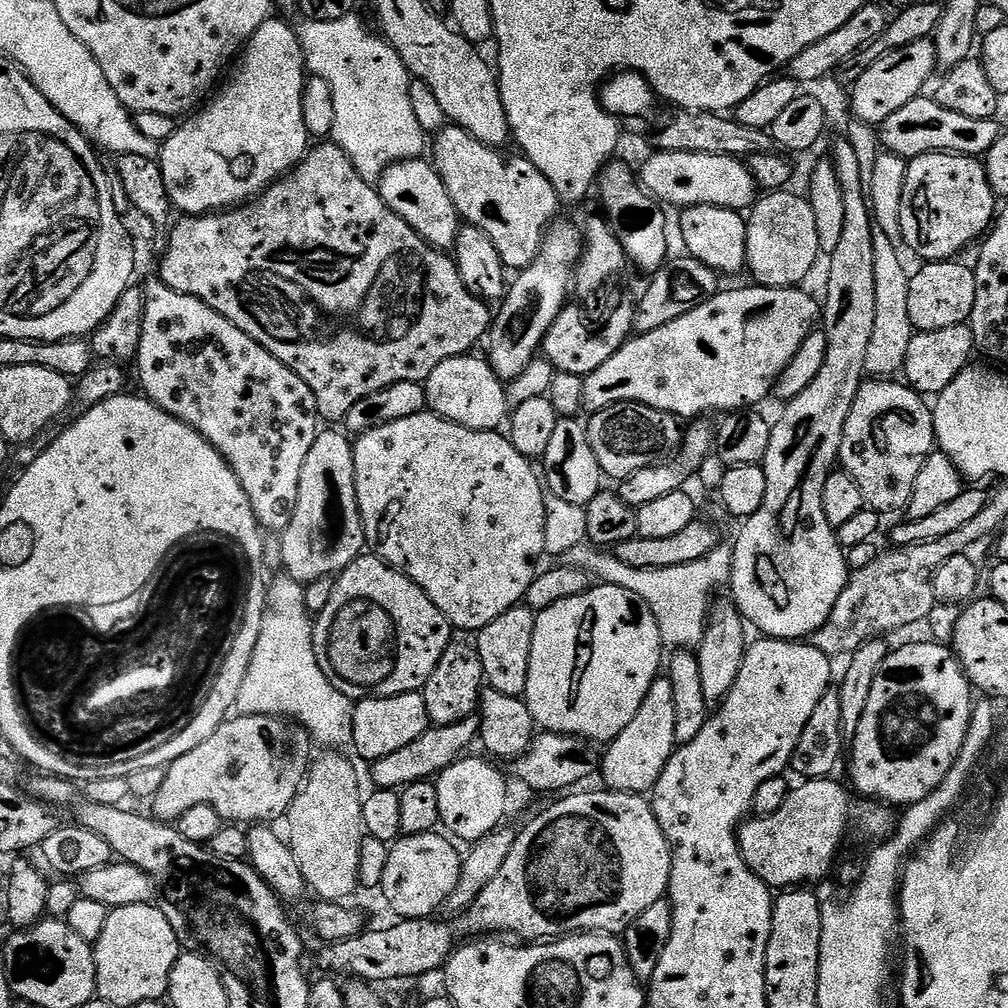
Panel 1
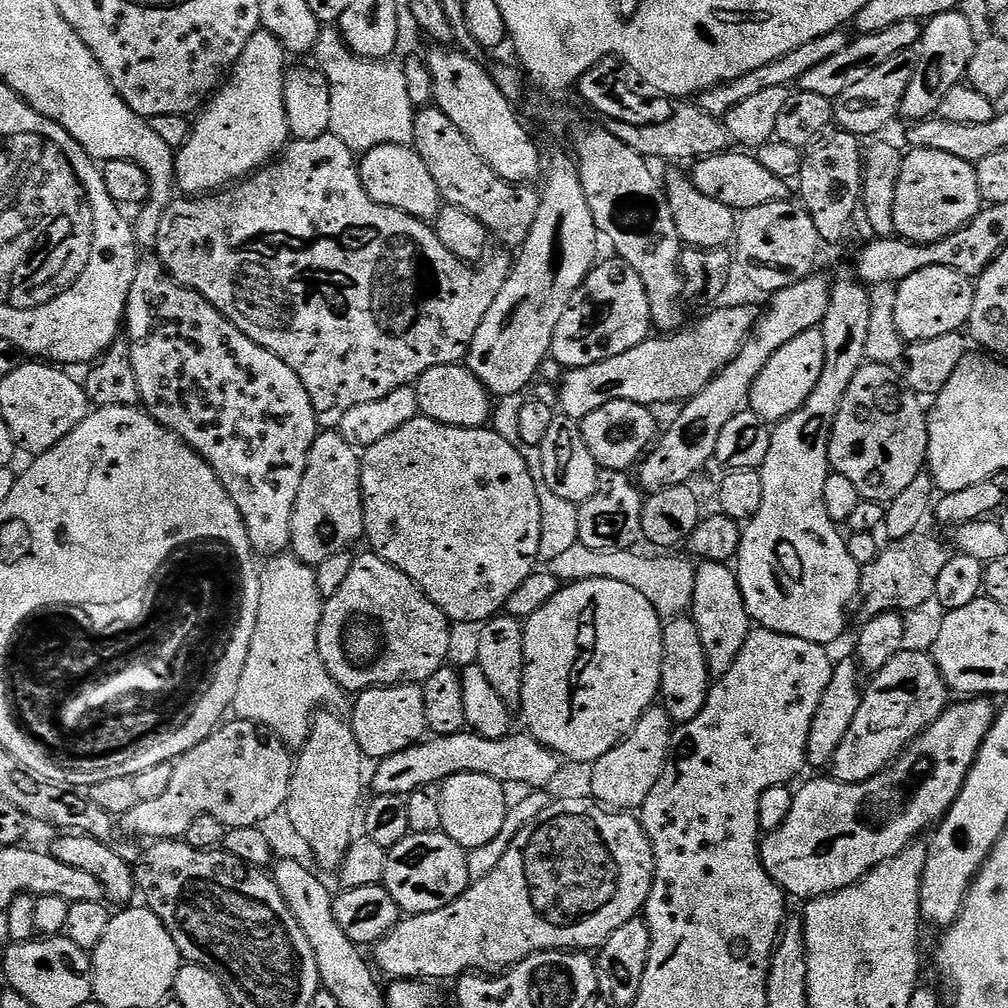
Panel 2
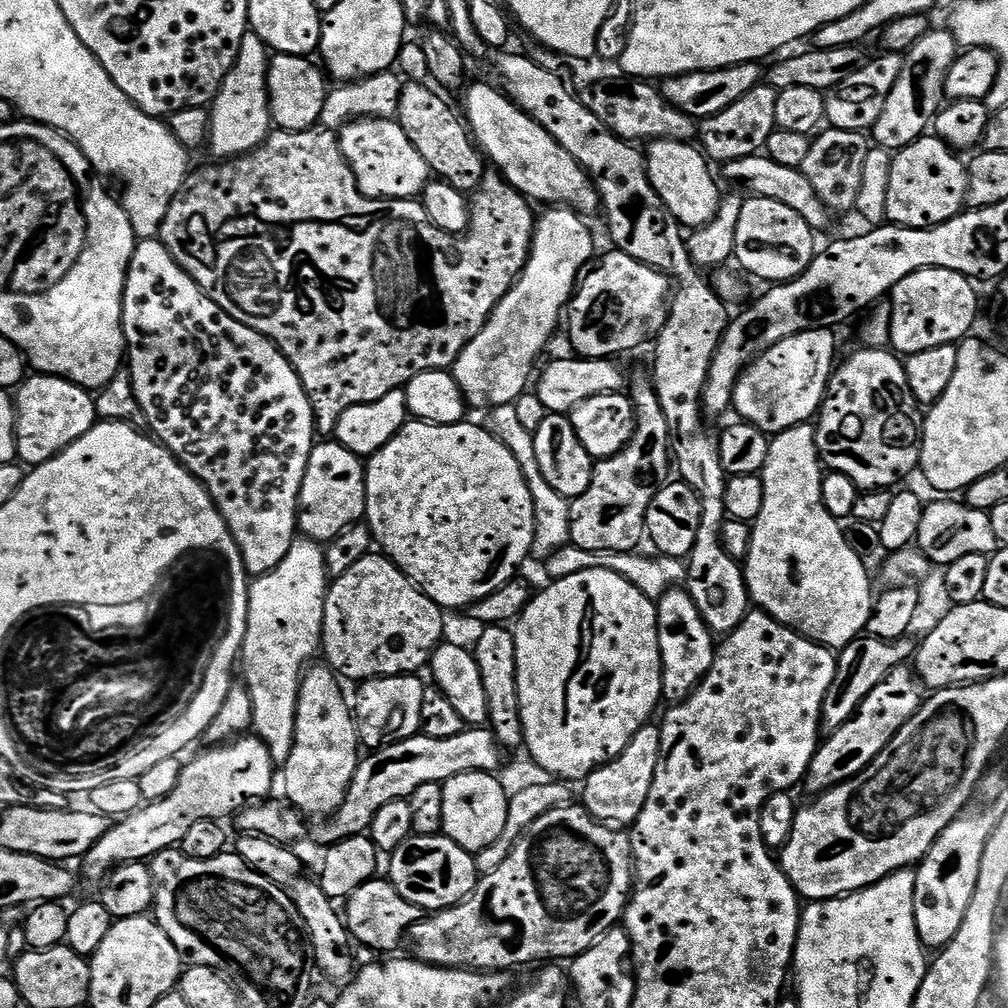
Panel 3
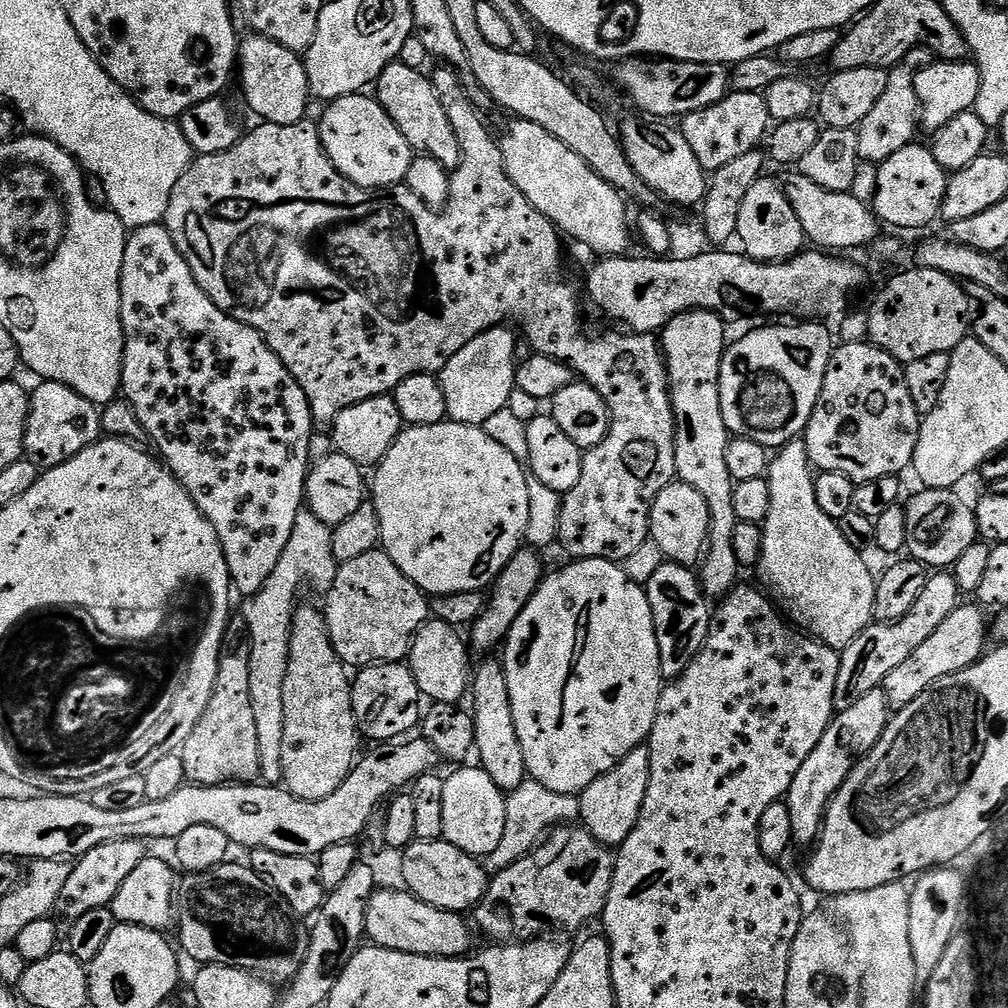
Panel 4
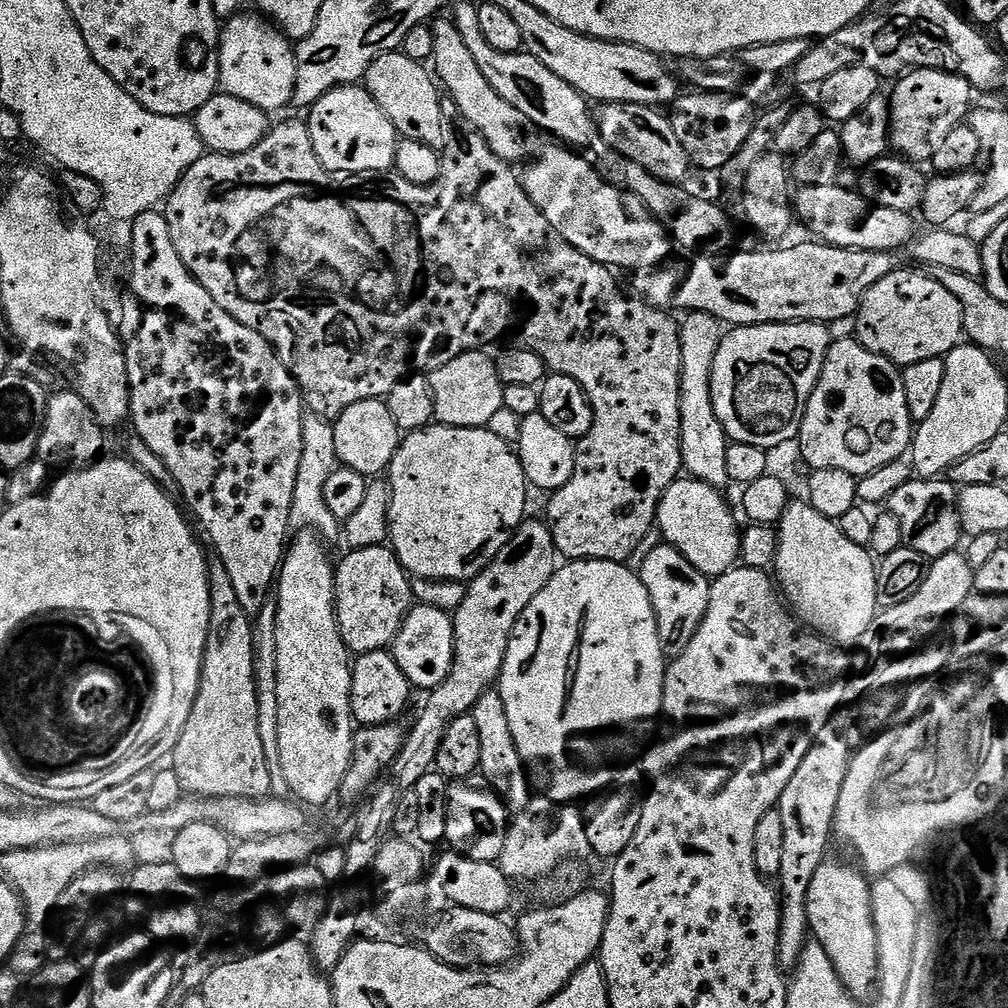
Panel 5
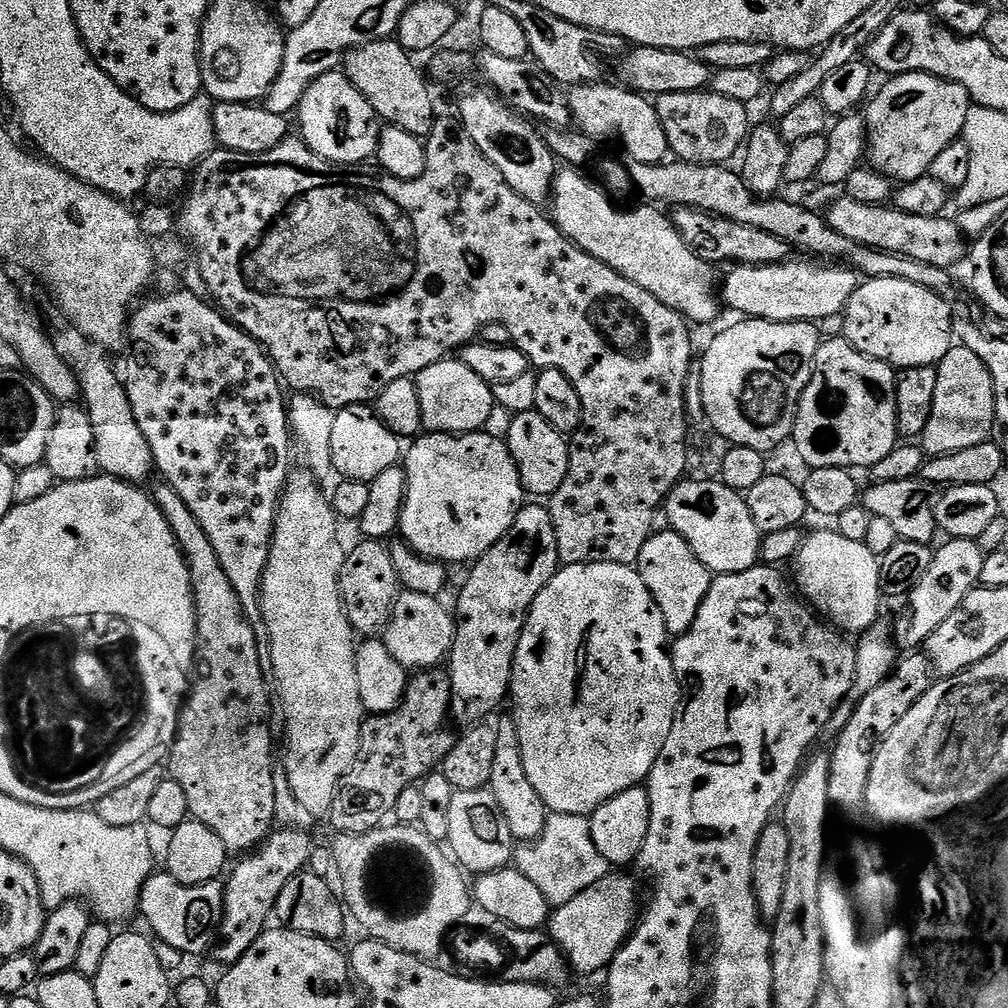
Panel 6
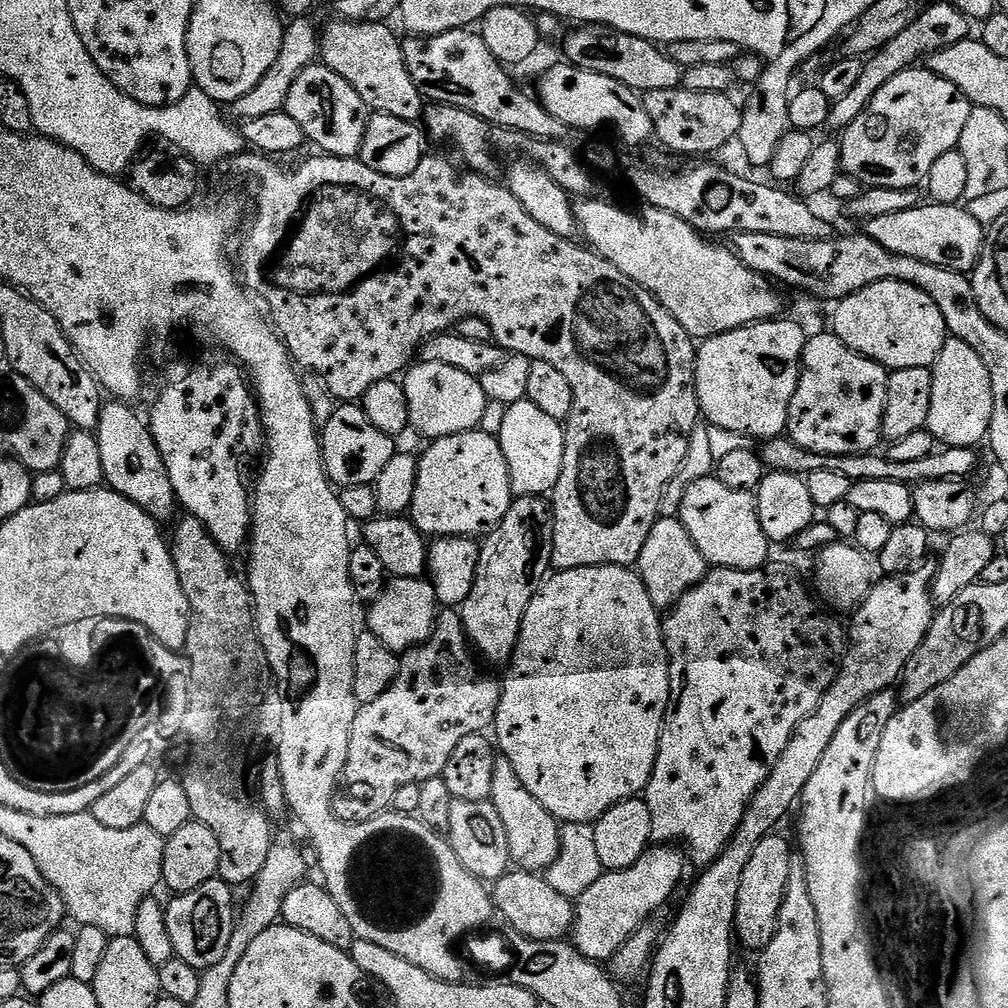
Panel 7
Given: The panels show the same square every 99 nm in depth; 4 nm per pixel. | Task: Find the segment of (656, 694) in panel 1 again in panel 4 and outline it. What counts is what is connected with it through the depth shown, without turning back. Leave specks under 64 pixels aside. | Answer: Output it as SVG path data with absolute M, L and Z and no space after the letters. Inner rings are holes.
M647 747L634 749L614 770L602 774L586 790L579 793L580 816L579 823L591 836L598 838L598 842L609 846L619 846L630 838L638 818L642 814L642 802L646 802L646 790L650 782L650 754Z

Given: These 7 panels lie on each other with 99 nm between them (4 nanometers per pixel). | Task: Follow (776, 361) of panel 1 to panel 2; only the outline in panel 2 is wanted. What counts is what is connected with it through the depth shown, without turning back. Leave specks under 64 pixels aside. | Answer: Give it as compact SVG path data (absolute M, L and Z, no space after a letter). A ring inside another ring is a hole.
M744 304L716 308L697 324L689 323L671 334L661 335L661 340L649 338L634 346L634 350L626 350L626 354L606 358L606 362L567 369L558 385L559 411L579 422L598 410L598 406L606 406L606 402L615 400L649 406L672 404L675 400L687 402L733 360L748 333L755 328L757 319L757 309L747 308Z

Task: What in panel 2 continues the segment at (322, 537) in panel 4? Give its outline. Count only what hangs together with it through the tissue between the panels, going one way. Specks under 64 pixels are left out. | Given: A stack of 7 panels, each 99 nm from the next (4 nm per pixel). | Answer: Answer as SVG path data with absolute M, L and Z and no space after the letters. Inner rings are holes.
M294 554L273 556L267 563L260 573L258 626L254 626L254 638L250 638L250 654L238 682L238 694L234 694L232 712L239 719L267 728L289 749L299 750L312 733L312 721L317 711L332 706L342 696L342 690L332 681L318 654L318 626L324 613L324 600L316 585L315 567L302 563Z

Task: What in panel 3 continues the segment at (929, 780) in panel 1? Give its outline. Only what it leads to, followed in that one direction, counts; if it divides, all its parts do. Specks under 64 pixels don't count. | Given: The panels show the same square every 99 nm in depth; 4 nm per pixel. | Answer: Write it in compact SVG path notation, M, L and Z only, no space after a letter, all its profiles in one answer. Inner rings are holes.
M901 666L894 669L888 679L870 690L850 722L846 722L837 732L831 733L817 747L808 773L802 781L803 787L808 787L812 794L829 792L866 770L866 766L870 766L870 762L874 762L874 758L884 752L884 747L894 738L894 734L898 734L898 730L902 730L902 726L906 726L906 722L914 718L922 703L920 690L922 691L921 681L914 675L911 667Z

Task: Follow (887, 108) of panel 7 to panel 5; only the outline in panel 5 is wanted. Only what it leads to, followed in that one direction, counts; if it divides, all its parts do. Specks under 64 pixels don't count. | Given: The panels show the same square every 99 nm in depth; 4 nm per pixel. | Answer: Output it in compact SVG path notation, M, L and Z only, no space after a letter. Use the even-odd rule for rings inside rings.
M933 68L909 71L903 78L897 79L895 84L896 89L890 92L891 147L901 157L913 162L931 161L934 150L938 150L938 146L948 137L950 130L965 123L974 104L972 102L974 89L966 82L966 78L949 72L939 72Z

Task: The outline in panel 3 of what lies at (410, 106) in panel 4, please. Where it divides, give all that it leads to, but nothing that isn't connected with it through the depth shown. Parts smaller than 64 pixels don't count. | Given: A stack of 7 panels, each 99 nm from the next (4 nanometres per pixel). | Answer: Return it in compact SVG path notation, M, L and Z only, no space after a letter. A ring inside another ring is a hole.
M408 82L401 87L400 101L395 119L406 130L406 138L422 154L429 173L433 177L445 180L460 192L471 193L479 186L484 176L481 153L474 143L465 121L443 100L435 87L424 82Z

